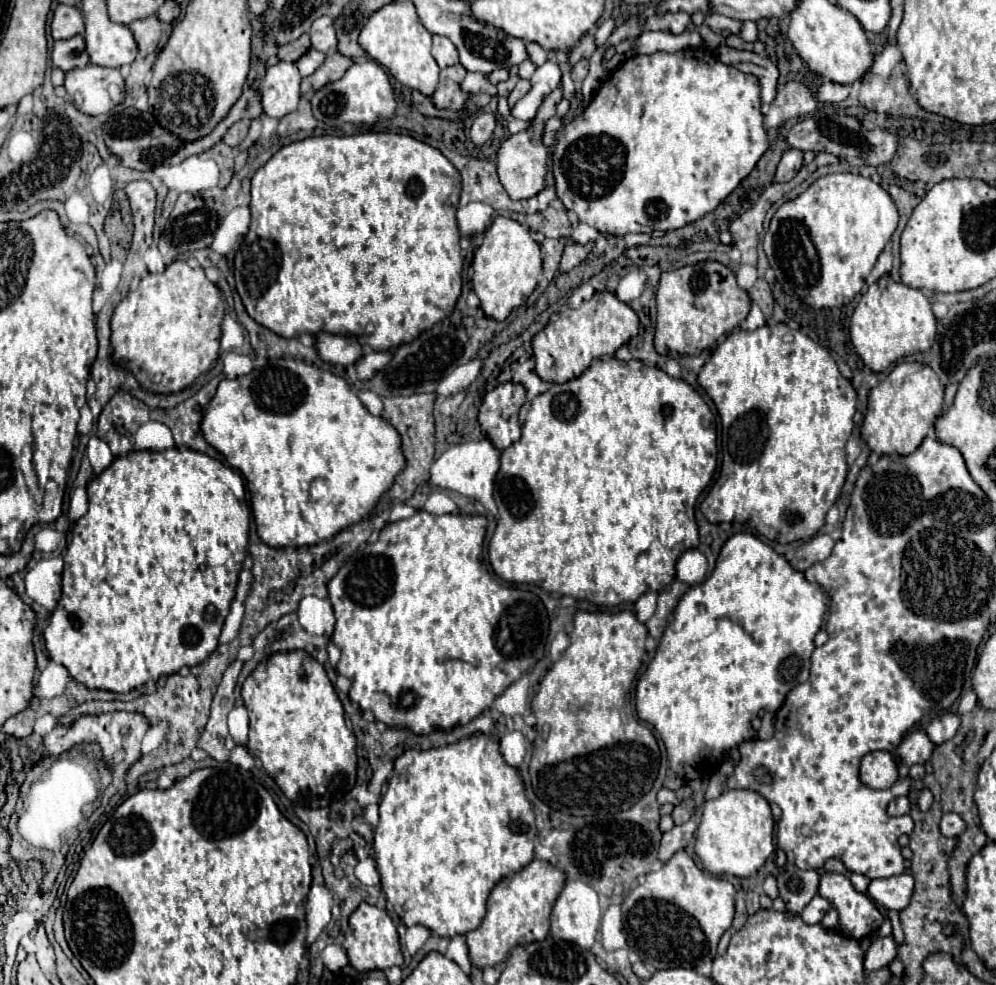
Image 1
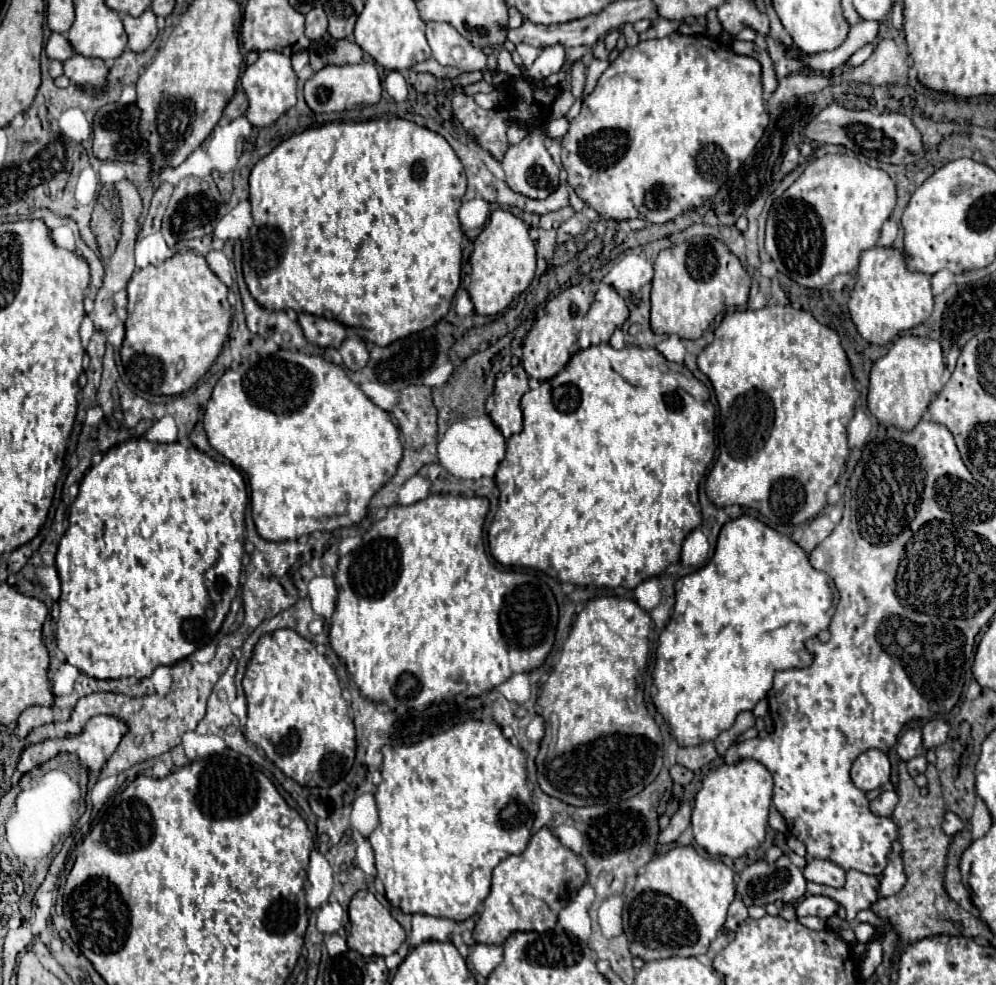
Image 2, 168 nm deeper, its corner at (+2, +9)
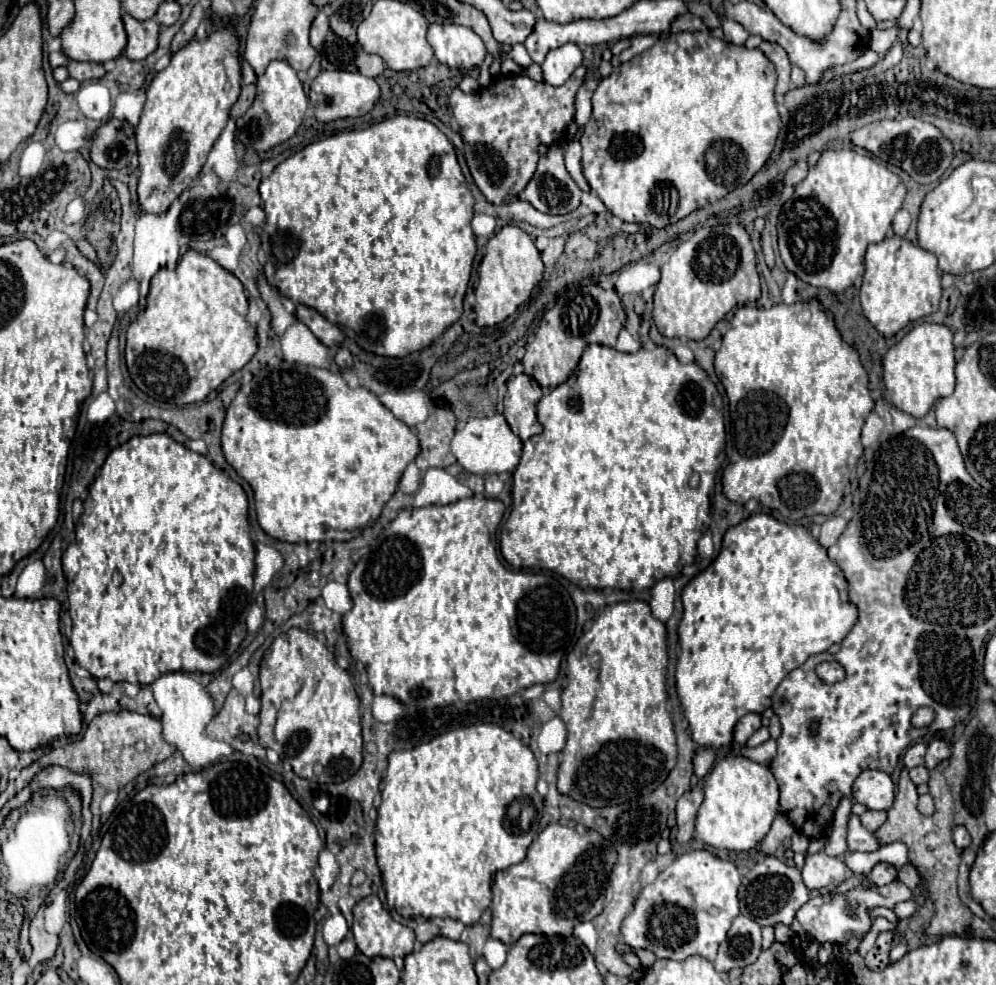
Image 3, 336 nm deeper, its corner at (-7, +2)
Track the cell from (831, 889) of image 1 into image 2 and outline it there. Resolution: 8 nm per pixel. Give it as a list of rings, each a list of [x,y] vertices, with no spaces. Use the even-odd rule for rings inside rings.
[[[807,859],[807,865],[803,869],[803,877],[813,883],[831,885],[831,887],[843,887],[843,867],[835,865],[833,861],[823,859]]]

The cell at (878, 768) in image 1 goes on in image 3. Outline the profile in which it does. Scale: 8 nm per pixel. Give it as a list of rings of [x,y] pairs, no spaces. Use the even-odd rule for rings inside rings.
[[[862,770],[852,794],[856,802],[866,804],[870,810],[888,810],[894,802],[894,782],[882,770]]]

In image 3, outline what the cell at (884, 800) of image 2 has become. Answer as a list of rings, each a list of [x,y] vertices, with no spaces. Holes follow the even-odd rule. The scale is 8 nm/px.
[[[868,810],[868,812],[864,812],[862,816],[860,816],[860,820],[862,820],[862,824],[868,828],[868,830],[878,830],[884,822],[886,822],[886,818],[888,818],[888,812],[886,810]]]

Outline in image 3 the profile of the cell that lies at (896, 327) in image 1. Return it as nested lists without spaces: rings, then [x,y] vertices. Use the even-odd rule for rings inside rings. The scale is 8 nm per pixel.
[[[890,236],[884,242],[870,244],[866,250],[866,272],[860,288],[862,312],[870,324],[884,336],[892,338],[910,322],[930,316],[940,304],[940,278],[942,272],[936,266],[936,256],[910,244],[904,238]]]

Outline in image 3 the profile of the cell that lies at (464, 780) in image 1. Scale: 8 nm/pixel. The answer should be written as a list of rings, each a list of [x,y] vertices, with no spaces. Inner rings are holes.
[[[474,724],[466,728],[458,728],[436,736],[434,740],[412,748],[412,750],[396,750],[388,756],[388,768],[382,788],[382,804],[378,806],[378,820],[376,820],[376,858],[382,870],[382,878],[386,884],[386,903],[390,909],[396,910],[402,916],[422,916],[422,918],[454,918],[464,922],[466,926],[478,924],[484,910],[490,906],[492,900],[492,880],[498,870],[506,870],[512,864],[518,864],[526,858],[526,852],[532,840],[538,834],[540,814],[542,814],[542,798],[536,792],[538,782],[538,762],[532,750],[516,740],[510,732],[500,728],[498,724]]]

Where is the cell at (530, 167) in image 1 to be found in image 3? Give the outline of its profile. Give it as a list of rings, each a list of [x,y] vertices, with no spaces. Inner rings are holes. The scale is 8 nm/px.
[[[552,144],[548,148],[548,152],[544,156],[540,156],[538,168],[536,168],[532,180],[522,190],[522,198],[526,202],[530,202],[540,212],[546,212],[546,214],[568,214],[580,204],[580,196],[582,196],[580,188],[576,186],[576,182],[572,180],[572,176],[564,168],[562,148],[558,144]]]

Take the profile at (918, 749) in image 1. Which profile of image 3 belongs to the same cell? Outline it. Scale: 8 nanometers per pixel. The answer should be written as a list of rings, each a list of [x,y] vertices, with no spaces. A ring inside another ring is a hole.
[[[918,742],[918,744],[912,744],[906,754],[904,754],[904,766],[910,770],[910,768],[916,768],[916,766],[922,766],[924,764],[924,754],[926,754],[926,744],[924,742]]]

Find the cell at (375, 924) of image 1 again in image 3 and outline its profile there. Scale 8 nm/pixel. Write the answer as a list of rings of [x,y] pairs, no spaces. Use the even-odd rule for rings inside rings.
[[[374,894],[362,898],[354,906],[352,933],[358,950],[370,958],[376,958],[376,956],[382,956],[382,958],[398,958],[400,956],[400,958],[404,958],[412,952],[414,940],[416,940],[414,932],[408,926],[402,926],[390,918],[390,914],[382,908],[382,902]]]

